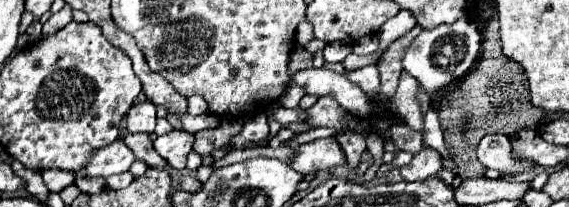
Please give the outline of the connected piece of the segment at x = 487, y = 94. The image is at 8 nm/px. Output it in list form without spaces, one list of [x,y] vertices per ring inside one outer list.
[[[498,19],[488,23],[482,39],[482,57],[476,67],[458,83],[458,91],[450,91],[442,99],[438,111],[440,125],[444,131],[444,141],[448,151],[458,165],[460,179],[484,175],[484,167],[478,167],[476,145],[486,133],[504,133],[514,137],[522,129],[538,129],[546,113],[538,107],[530,107],[530,89],[526,83],[526,73],[518,63],[502,55],[502,43],[498,33]]]

